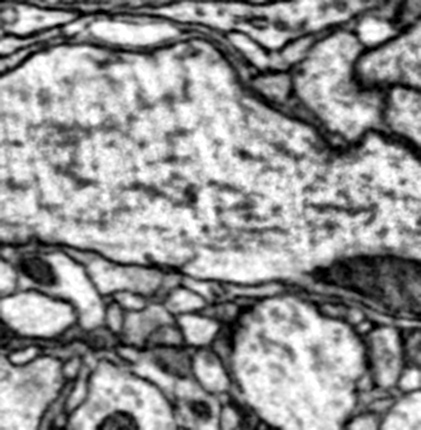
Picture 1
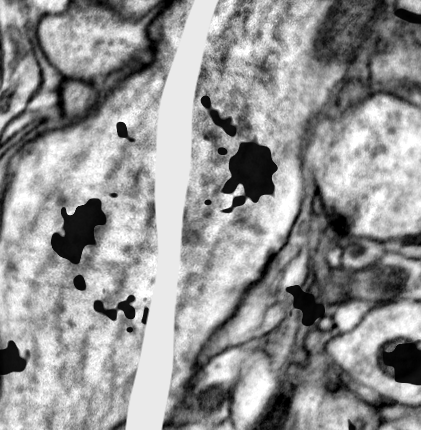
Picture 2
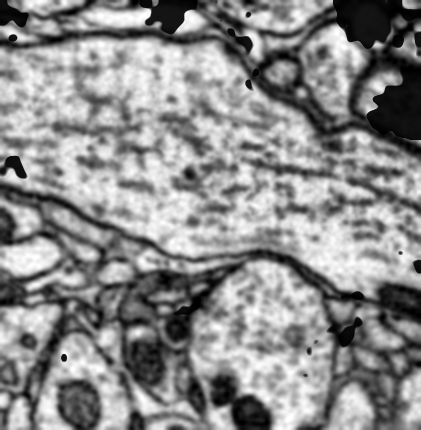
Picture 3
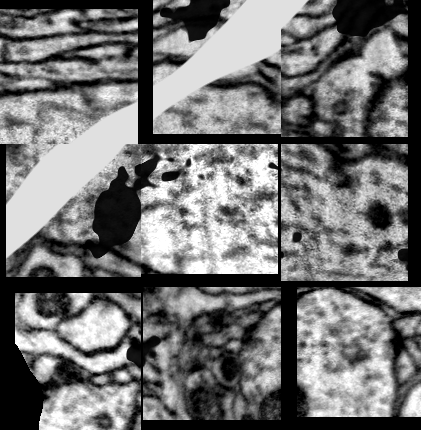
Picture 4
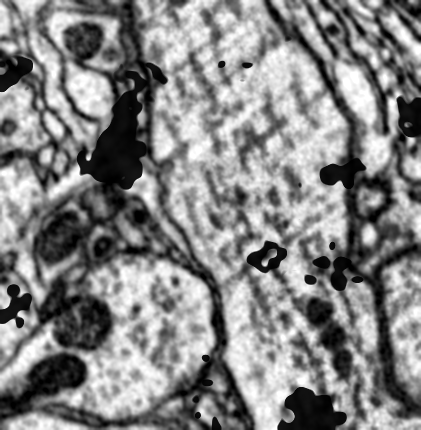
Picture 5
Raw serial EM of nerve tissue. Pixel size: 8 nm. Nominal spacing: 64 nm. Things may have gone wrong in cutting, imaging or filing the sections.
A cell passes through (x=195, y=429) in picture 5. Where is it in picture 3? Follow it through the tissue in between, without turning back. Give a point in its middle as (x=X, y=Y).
(x=401, y=365)

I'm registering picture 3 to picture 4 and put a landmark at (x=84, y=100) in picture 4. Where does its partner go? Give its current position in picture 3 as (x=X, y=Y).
(x=88, y=58)

